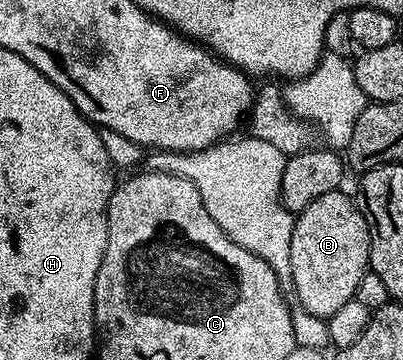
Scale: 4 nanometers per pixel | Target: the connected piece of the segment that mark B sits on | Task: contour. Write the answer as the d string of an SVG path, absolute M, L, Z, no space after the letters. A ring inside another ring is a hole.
M341 189L312 200L308 208L300 211L294 219L292 232L292 264L290 265L290 282L294 294L298 297L297 305L312 316L329 320L332 312L337 312L343 304L354 301L354 293L360 285L360 276L370 269L370 224L363 207L354 202Z

